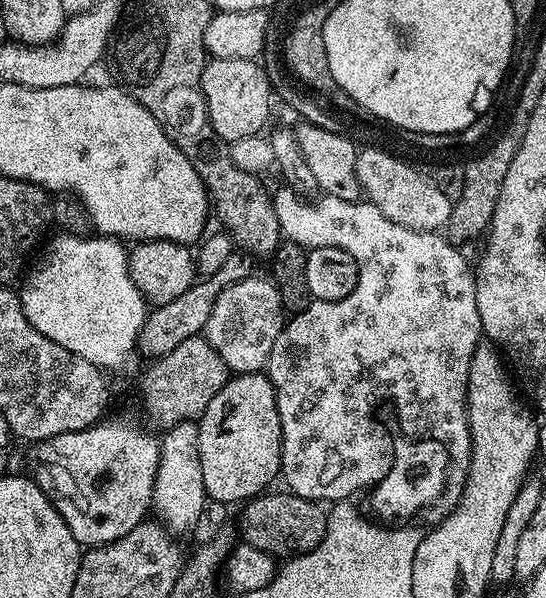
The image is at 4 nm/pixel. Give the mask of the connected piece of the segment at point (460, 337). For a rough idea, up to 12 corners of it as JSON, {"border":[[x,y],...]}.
{"border":[[274,192],[284,240],[345,249],[265,364],[286,490],[374,488],[389,423],[471,458],[484,338],[450,238]]}

